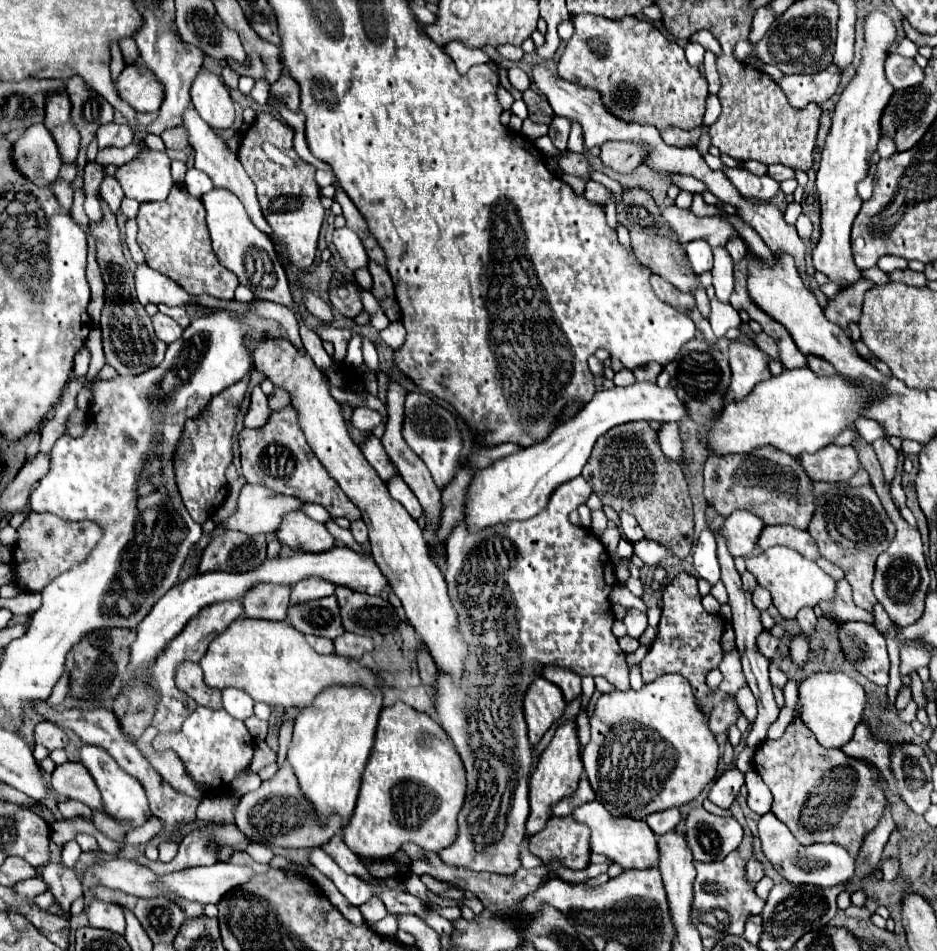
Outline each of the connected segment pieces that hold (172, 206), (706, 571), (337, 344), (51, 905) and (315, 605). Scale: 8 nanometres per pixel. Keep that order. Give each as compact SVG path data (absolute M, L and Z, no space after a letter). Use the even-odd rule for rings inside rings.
M174 186L166 202L146 202L140 206L136 216L138 244L146 254L148 266L172 278L188 294L210 294L220 300L234 300L238 278L218 262L210 246L204 214L206 212L200 200L190 196L184 186Z
M708 528L698 534L698 542L694 546L694 568L700 578L716 584L720 580L720 566L716 560L716 542Z
M322 326L318 328L318 336L322 340L330 340L334 344L334 360L340 364L344 362L346 358L346 348L348 348L348 342L352 338L352 332L350 330L338 330L338 328L328 328L328 326Z
M46 890L44 894L40 894L40 896L36 896L36 898L34 898L34 904L40 906L44 912L50 912L50 914L58 914L58 910L60 910L48 890Z
M326 596L300 606L290 606L288 622L304 634L326 636L330 640L346 632L346 628L342 626L342 616L336 596Z

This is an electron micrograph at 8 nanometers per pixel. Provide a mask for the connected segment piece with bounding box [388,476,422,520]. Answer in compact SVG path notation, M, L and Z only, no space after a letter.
M396 476L388 482L388 490L390 490L392 498L398 500L414 520L418 520L422 516L422 508L420 508L418 498L414 498L414 492L406 486L406 482L400 476Z

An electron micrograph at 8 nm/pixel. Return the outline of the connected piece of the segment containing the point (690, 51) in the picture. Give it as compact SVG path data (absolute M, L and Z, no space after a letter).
M688 42L684 51L686 60L690 66L698 68L698 66L704 62L704 54L706 54L706 50L704 50L699 43Z

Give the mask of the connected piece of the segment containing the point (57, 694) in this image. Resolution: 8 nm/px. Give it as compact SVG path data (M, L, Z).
M64 670L62 678L54 686L47 702L53 706L61 704L62 700L66 698L66 694L68 694L68 684L70 684L70 674L68 674L68 670Z

